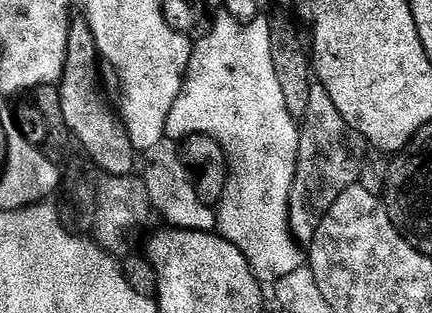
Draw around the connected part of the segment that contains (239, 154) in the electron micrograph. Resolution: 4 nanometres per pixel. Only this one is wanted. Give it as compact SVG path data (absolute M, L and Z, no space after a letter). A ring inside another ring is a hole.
M231 16L221 17L208 36L194 41L181 94L177 94L177 102L173 102L169 118L165 118L165 137L183 142L192 136L208 136L223 147L227 155L227 185L217 205L217 232L245 254L253 274L263 286L274 286L279 279L305 264L304 253L303 256L299 253L300 245L291 234L289 218L300 135L300 125L285 106L285 94L281 94L277 70L273 70L271 20L259 16L242 24Z

